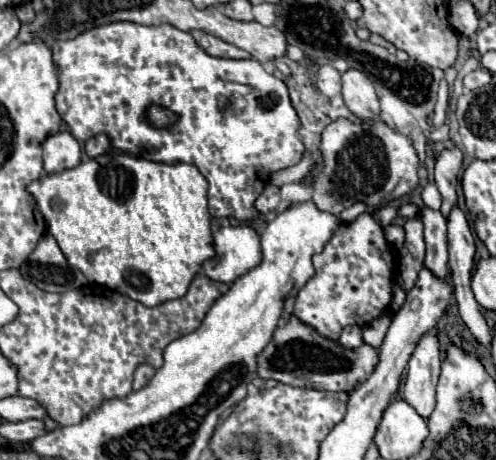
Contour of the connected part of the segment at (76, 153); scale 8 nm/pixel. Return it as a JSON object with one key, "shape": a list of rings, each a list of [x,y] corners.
{"shape":[[[59,132],[43,142],[43,168],[47,174],[75,168],[81,162],[81,148],[69,132]]]}

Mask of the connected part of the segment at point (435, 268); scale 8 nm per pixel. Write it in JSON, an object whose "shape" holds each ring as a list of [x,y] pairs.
{"shape":[[[423,208],[421,220],[425,224],[425,244],[427,244],[427,256],[425,256],[425,268],[437,276],[447,278],[447,222],[441,216],[441,212]]]}

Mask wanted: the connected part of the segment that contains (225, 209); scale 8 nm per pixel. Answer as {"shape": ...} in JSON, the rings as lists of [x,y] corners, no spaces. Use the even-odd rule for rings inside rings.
{"shape":[[[111,22],[111,24],[105,24],[105,26],[97,26],[97,28],[91,28],[79,36],[75,36],[73,40],[57,40],[53,46],[53,56],[55,56],[55,64],[59,68],[59,76],[61,76],[61,86],[59,86],[59,92],[55,96],[57,100],[57,112],[61,114],[63,122],[67,124],[67,128],[71,130],[71,134],[77,138],[77,140],[89,140],[97,134],[107,134],[109,140],[111,140],[111,146],[119,148],[121,152],[127,152],[127,154],[137,154],[139,158],[145,158],[145,160],[153,160],[153,162],[165,162],[165,164],[175,164],[175,162],[185,162],[185,164],[193,164],[199,168],[199,172],[207,178],[209,182],[209,212],[211,216],[215,218],[235,218],[239,222],[251,222],[255,220],[255,216],[259,218],[259,212],[255,208],[255,200],[259,198],[259,194],[263,192],[263,188],[269,184],[269,176],[271,172],[277,172],[277,170],[283,170],[287,166],[293,166],[301,160],[303,152],[305,152],[305,146],[303,142],[299,140],[297,136],[297,130],[299,130],[299,118],[297,118],[297,112],[289,100],[289,92],[287,92],[287,86],[283,80],[275,78],[273,74],[267,74],[263,70],[263,66],[249,58],[249,60],[225,60],[225,58],[215,58],[215,56],[209,56],[207,52],[203,52],[193,36],[189,32],[183,32],[183,30],[177,30],[173,28],[171,24],[161,24],[161,26],[141,26],[141,24],[135,24],[135,22]],[[223,94],[227,100],[233,96],[233,94],[239,94],[241,98],[249,98],[251,96],[251,104],[245,104],[241,110],[235,110],[237,118],[231,116],[227,118],[227,110],[221,112],[217,108],[217,96]],[[149,106],[161,106],[161,108],[169,108],[173,110],[178,116],[178,121],[171,128],[171,130],[153,130],[153,126],[147,122],[147,114],[145,110]]]}

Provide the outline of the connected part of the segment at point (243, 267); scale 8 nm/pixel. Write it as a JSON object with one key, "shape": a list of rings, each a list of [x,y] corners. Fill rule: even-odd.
{"shape":[[[247,224],[219,228],[213,238],[217,254],[203,264],[203,272],[213,282],[231,284],[261,262],[259,236]]]}

